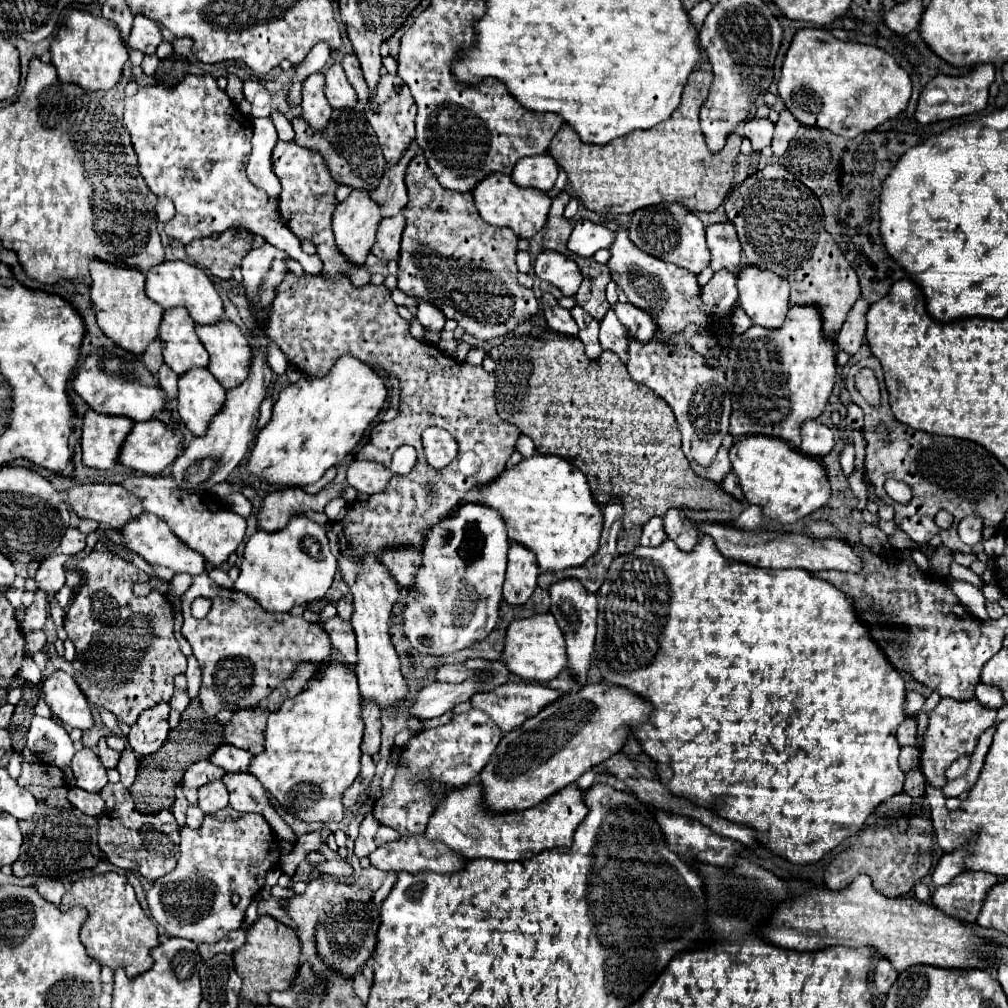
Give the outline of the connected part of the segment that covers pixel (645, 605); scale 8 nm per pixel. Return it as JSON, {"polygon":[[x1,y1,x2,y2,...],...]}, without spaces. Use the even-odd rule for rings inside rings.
{"polygon":[[704,535,690,553,680,551,672,541,664,541,660,547,636,547,612,561,598,597,594,665,602,673,602,683,626,687,654,707,646,723,630,729,644,753,658,765,660,783,672,795,706,807,722,819,754,829,758,843,774,855,802,865,820,861,846,837,858,833,874,809,892,795,902,793,904,787,904,773,898,765,900,745,896,741,896,729,904,721,904,679,888,663,868,631,870,629,856,617,852,601,828,581,814,579,804,569,758,569,730,561,722,557,714,541]]}

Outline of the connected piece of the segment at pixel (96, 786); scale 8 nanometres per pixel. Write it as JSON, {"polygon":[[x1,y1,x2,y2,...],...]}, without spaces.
{"polygon":[[84,747,84,749,76,751,74,761,72,761,72,771,74,771,76,785,84,791,100,793,102,787,108,783,106,769,98,761,98,755,92,749]]}

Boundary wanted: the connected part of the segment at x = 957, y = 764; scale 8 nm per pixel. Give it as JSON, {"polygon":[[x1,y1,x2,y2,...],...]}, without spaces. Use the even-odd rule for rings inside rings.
{"polygon":[[960,757,958,761,954,761,948,769,946,769,946,773,944,773,944,777,950,781,950,779,956,779,956,777,960,777,962,775,962,771,966,771,966,767,968,767,968,761,970,761,970,757]]}

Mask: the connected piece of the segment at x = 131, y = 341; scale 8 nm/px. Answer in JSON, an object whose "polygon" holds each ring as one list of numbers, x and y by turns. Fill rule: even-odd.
{"polygon":[[92,261,90,277,92,277,90,299,94,303,98,327,106,337,114,341,116,347,122,347,124,351,130,351,134,355,142,355,146,351,146,345,156,339,158,325,164,311,150,297,146,297,144,273,138,273,136,269,108,265,102,261]]}

